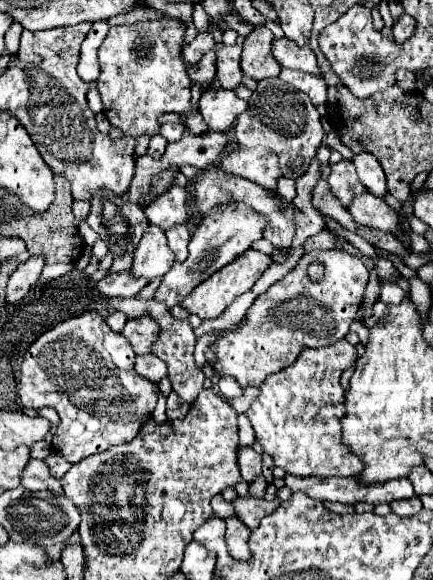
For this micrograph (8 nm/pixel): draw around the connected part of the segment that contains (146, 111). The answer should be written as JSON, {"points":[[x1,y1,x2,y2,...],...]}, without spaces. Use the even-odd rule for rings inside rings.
{"points":[[171,17,157,21,135,21,131,25,115,25,109,29,99,47,101,75,97,91,103,101,103,113,109,123,123,133,139,137,143,133,159,133,159,115,177,113,181,123,193,135,203,135,209,125,199,109,191,105,191,79,187,67,179,59,185,27]]}

